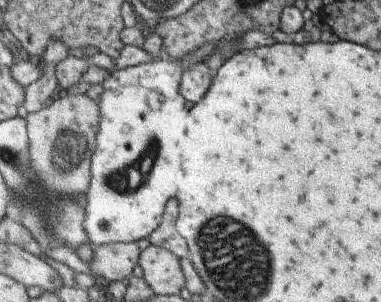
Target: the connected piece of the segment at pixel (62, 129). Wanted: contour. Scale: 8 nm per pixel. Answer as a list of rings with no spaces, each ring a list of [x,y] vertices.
[[[66,89],[48,108],[27,117],[30,133],[29,156],[33,174],[38,174],[42,186],[50,194],[72,197],[90,190],[93,182],[91,162],[96,150],[101,115],[99,103],[88,98],[82,89]]]

